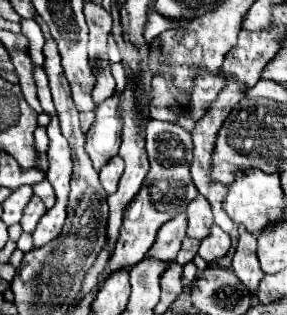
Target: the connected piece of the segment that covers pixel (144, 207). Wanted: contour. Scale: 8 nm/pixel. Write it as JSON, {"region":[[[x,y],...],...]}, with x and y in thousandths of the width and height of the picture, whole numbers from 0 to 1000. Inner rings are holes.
{"region":[[[523,378],[509,403],[509,486],[523,511],[523,543],[495,581],[495,600],[481,606],[467,638],[432,670],[432,708],[418,727],[418,752],[404,765],[390,822],[369,860],[348,873],[341,898],[355,898],[376,879],[376,867],[404,854],[460,848],[488,835],[509,797],[530,784],[551,727],[578,702],[648,670],[655,644],[676,638],[676,625],[690,619],[676,575],[662,568],[662,505],[669,505],[669,441],[662,435],[669,429],[655,416],[641,416],[634,403],[606,390],[564,390],[564,384]]]}

